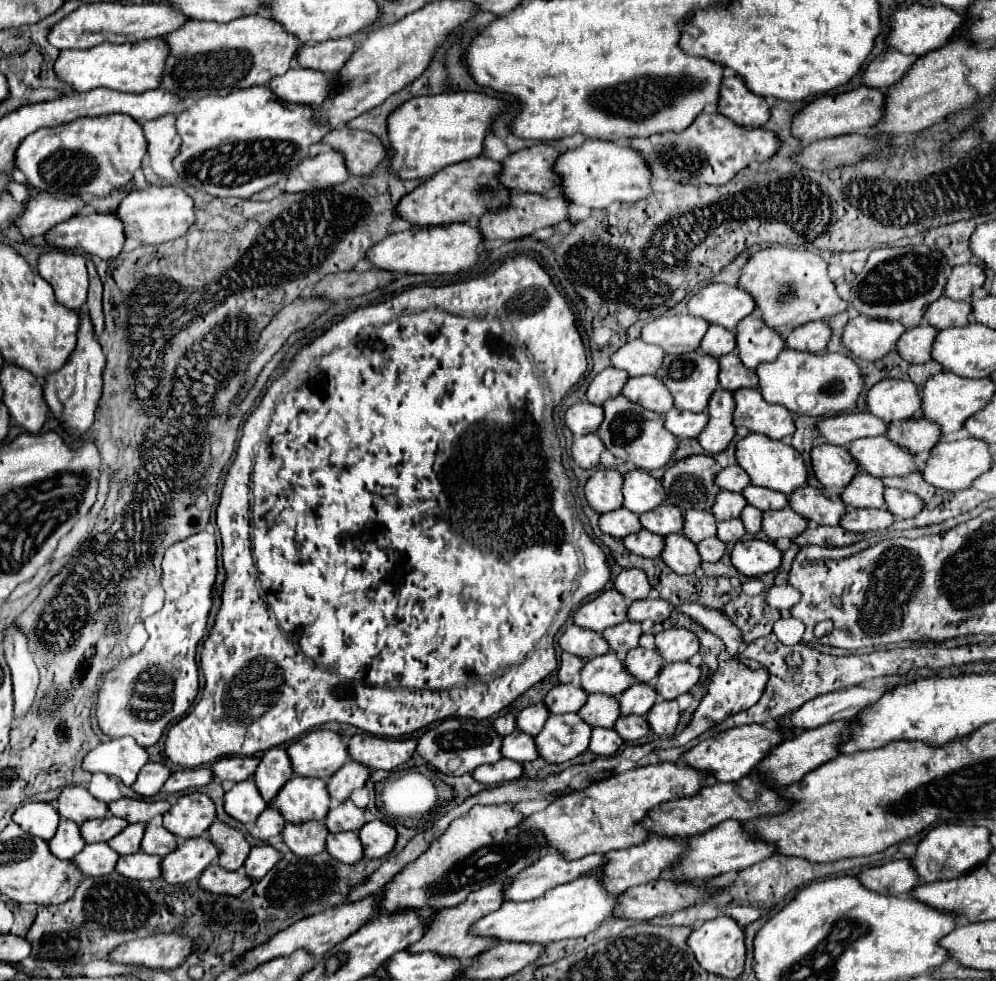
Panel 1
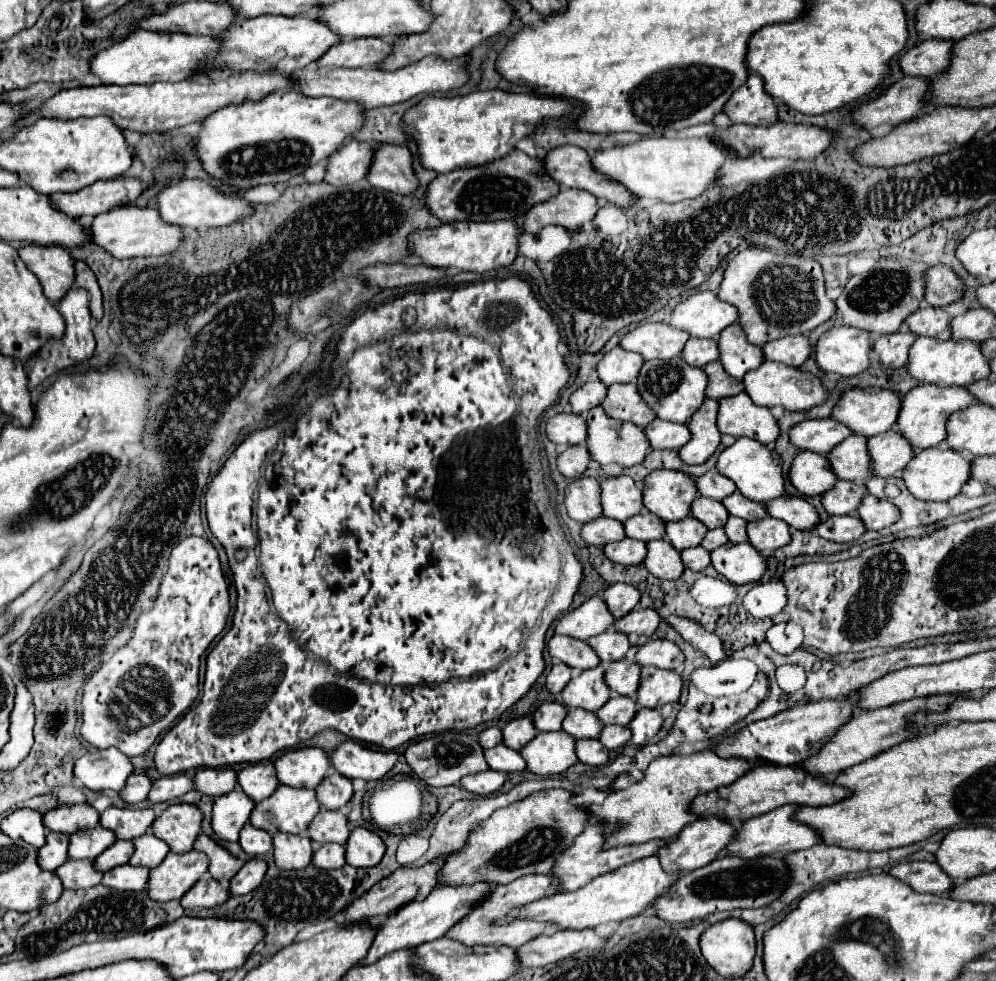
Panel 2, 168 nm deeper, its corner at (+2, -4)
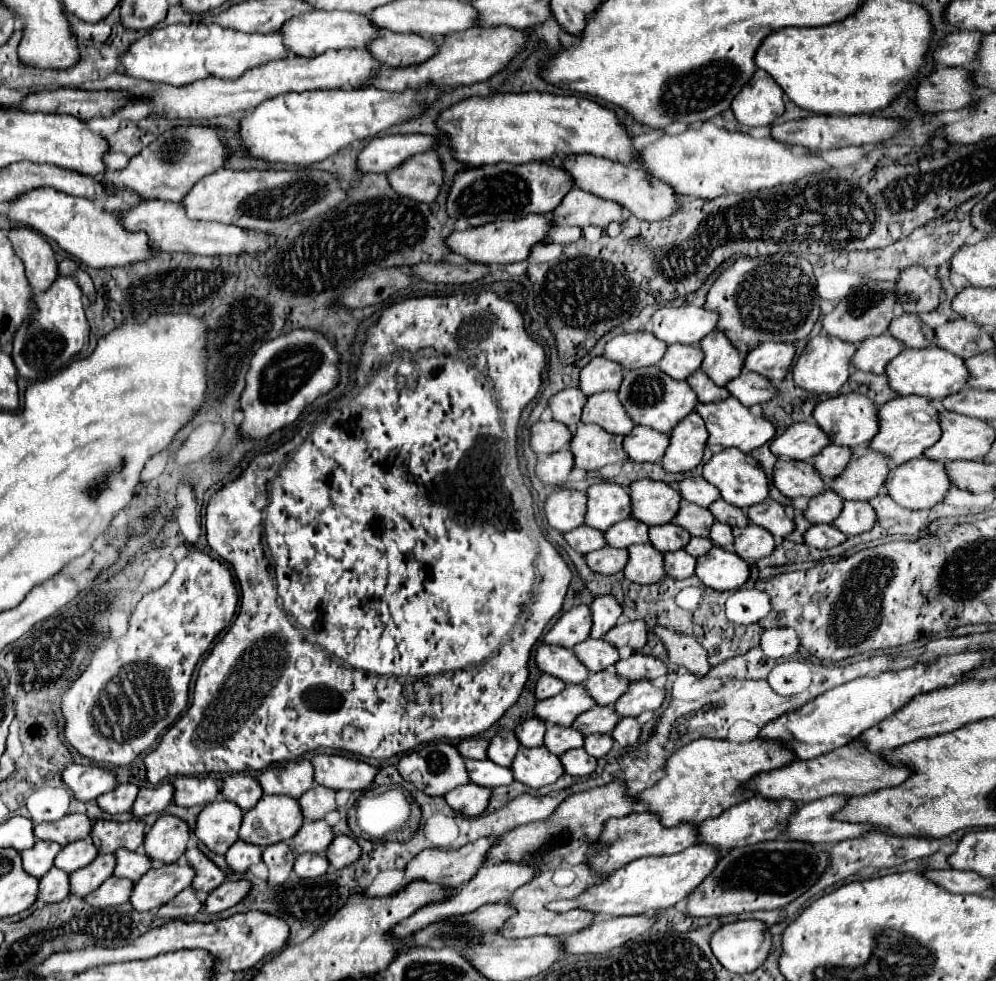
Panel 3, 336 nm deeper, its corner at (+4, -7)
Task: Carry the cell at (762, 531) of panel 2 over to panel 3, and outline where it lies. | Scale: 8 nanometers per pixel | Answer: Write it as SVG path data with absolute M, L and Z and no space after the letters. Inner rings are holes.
M759 525L737 527L733 529L733 535L735 535L735 553L749 563L769 557L777 547L775 537Z

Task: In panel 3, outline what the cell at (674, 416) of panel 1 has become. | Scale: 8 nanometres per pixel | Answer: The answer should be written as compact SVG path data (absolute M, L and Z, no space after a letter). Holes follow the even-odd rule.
M637 425L623 441L623 447L631 461L643 463L643 461L661 461L669 447L669 435L653 431L649 427Z

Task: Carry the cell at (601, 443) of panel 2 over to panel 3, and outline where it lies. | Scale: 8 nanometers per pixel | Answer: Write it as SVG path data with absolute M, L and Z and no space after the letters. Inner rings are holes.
M579 423L569 445L575 467L585 471L599 471L605 465L627 461L623 449L623 437L607 433L595 423Z

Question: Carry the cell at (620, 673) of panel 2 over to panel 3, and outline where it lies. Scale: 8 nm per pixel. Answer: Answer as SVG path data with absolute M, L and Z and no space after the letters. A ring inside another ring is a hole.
M605 669L605 671L593 673L585 683L585 687L589 695L597 701L597 705L615 705L615 701L627 691L629 681L621 679L615 671Z

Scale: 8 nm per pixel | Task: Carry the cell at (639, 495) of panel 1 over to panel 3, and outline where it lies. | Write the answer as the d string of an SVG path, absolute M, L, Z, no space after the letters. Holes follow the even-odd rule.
M601 481L595 483L587 489L587 515L585 515L585 525L599 529L599 531L607 531L611 525L631 517L631 497L629 491L625 487L621 487L619 483L611 483L611 481Z

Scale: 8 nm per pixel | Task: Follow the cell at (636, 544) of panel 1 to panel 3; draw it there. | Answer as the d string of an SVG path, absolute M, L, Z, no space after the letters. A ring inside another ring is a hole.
M603 547L597 549L589 555L585 555L587 565L591 567L591 571L595 573L603 573L603 575L613 575L625 569L625 563L629 561L629 551L627 549L615 549L615 547Z

